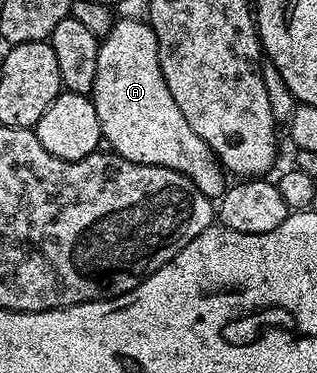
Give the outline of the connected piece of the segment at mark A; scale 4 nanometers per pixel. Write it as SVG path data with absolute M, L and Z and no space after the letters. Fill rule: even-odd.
M115 20L110 34L101 38L92 100L105 144L118 156L141 165L168 167L196 183L208 198L218 199L226 192L228 177L218 157L188 127L188 119L180 115L180 107L164 83L156 35L145 20Z

